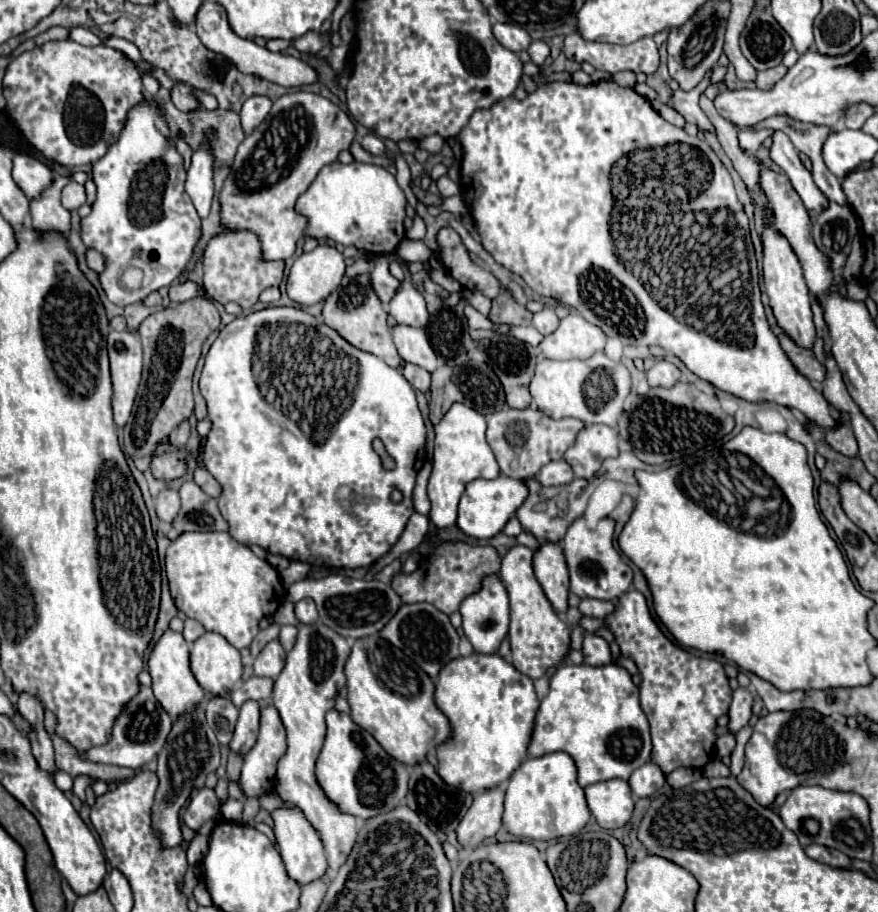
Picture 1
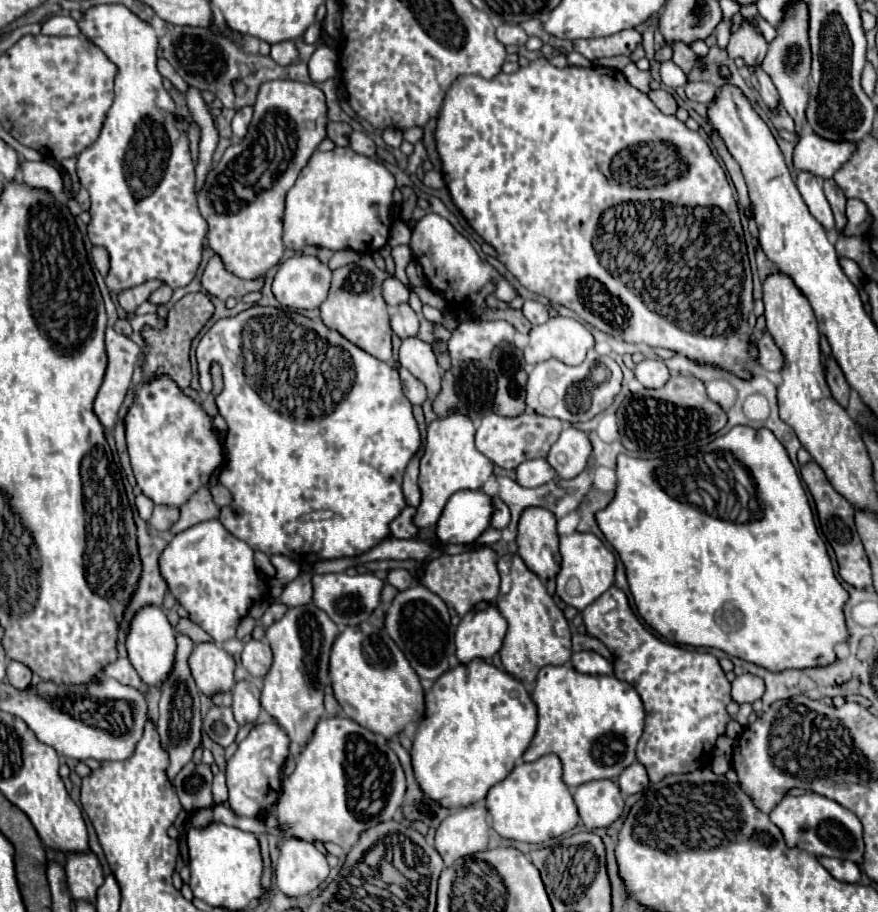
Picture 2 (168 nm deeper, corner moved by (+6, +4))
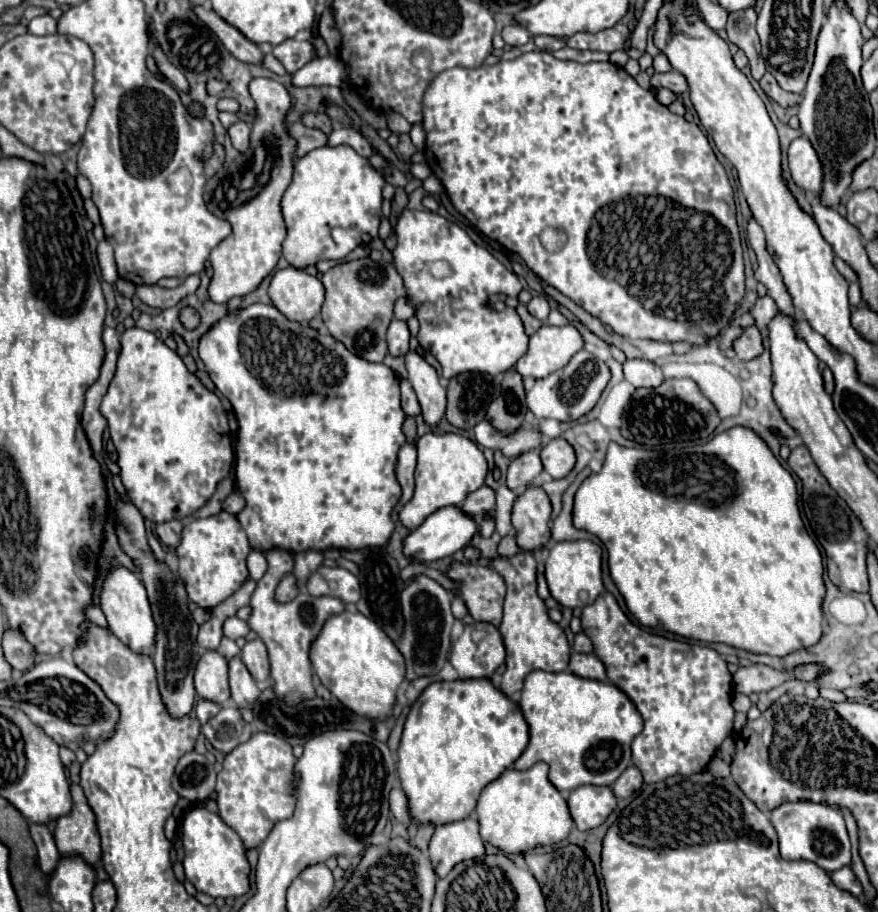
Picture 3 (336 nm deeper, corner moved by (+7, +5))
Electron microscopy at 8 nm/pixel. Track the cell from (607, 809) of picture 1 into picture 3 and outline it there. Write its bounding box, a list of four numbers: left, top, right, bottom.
[569,784,617,830]

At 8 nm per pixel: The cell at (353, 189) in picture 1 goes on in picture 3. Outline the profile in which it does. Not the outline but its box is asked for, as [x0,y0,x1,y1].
[281,146,383,268]

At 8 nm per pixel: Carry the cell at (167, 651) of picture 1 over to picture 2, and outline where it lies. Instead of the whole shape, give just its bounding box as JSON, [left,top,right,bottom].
[126,605,176,687]

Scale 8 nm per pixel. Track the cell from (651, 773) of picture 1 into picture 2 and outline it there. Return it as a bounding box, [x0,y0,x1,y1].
[618,761,648,795]

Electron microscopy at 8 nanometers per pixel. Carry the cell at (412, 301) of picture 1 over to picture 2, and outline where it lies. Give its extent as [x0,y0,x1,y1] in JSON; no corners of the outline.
[390,305,418,339]

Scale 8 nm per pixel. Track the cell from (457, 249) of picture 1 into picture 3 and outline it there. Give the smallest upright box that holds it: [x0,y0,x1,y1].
[393,210,527,378]

